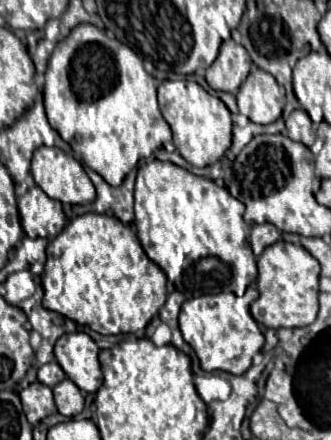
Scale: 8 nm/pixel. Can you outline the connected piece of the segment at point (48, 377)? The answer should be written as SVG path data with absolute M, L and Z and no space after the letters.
M49 362L49 364L43 364L37 372L37 380L49 388L53 388L57 382L65 380L65 372L61 370L61 366L57 362Z

